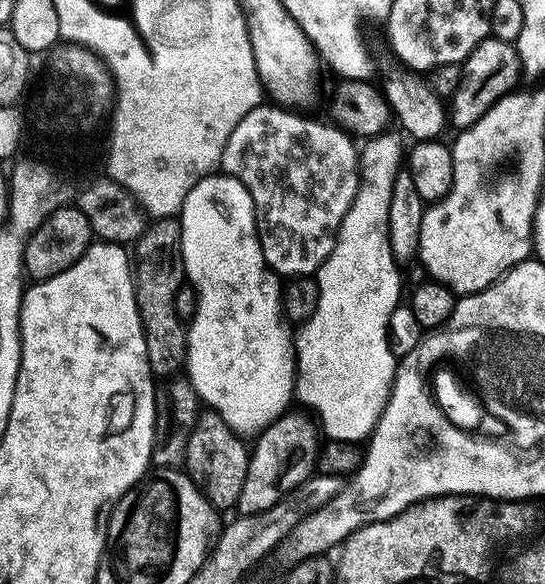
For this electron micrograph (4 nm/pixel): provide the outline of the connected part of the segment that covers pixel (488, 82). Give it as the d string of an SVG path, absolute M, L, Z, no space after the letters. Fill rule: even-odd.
M489 35L463 62L460 86L450 98L451 122L453 119L459 130L467 129L476 120L482 119L500 99L513 92L521 84L520 77L522 64L515 44Z

